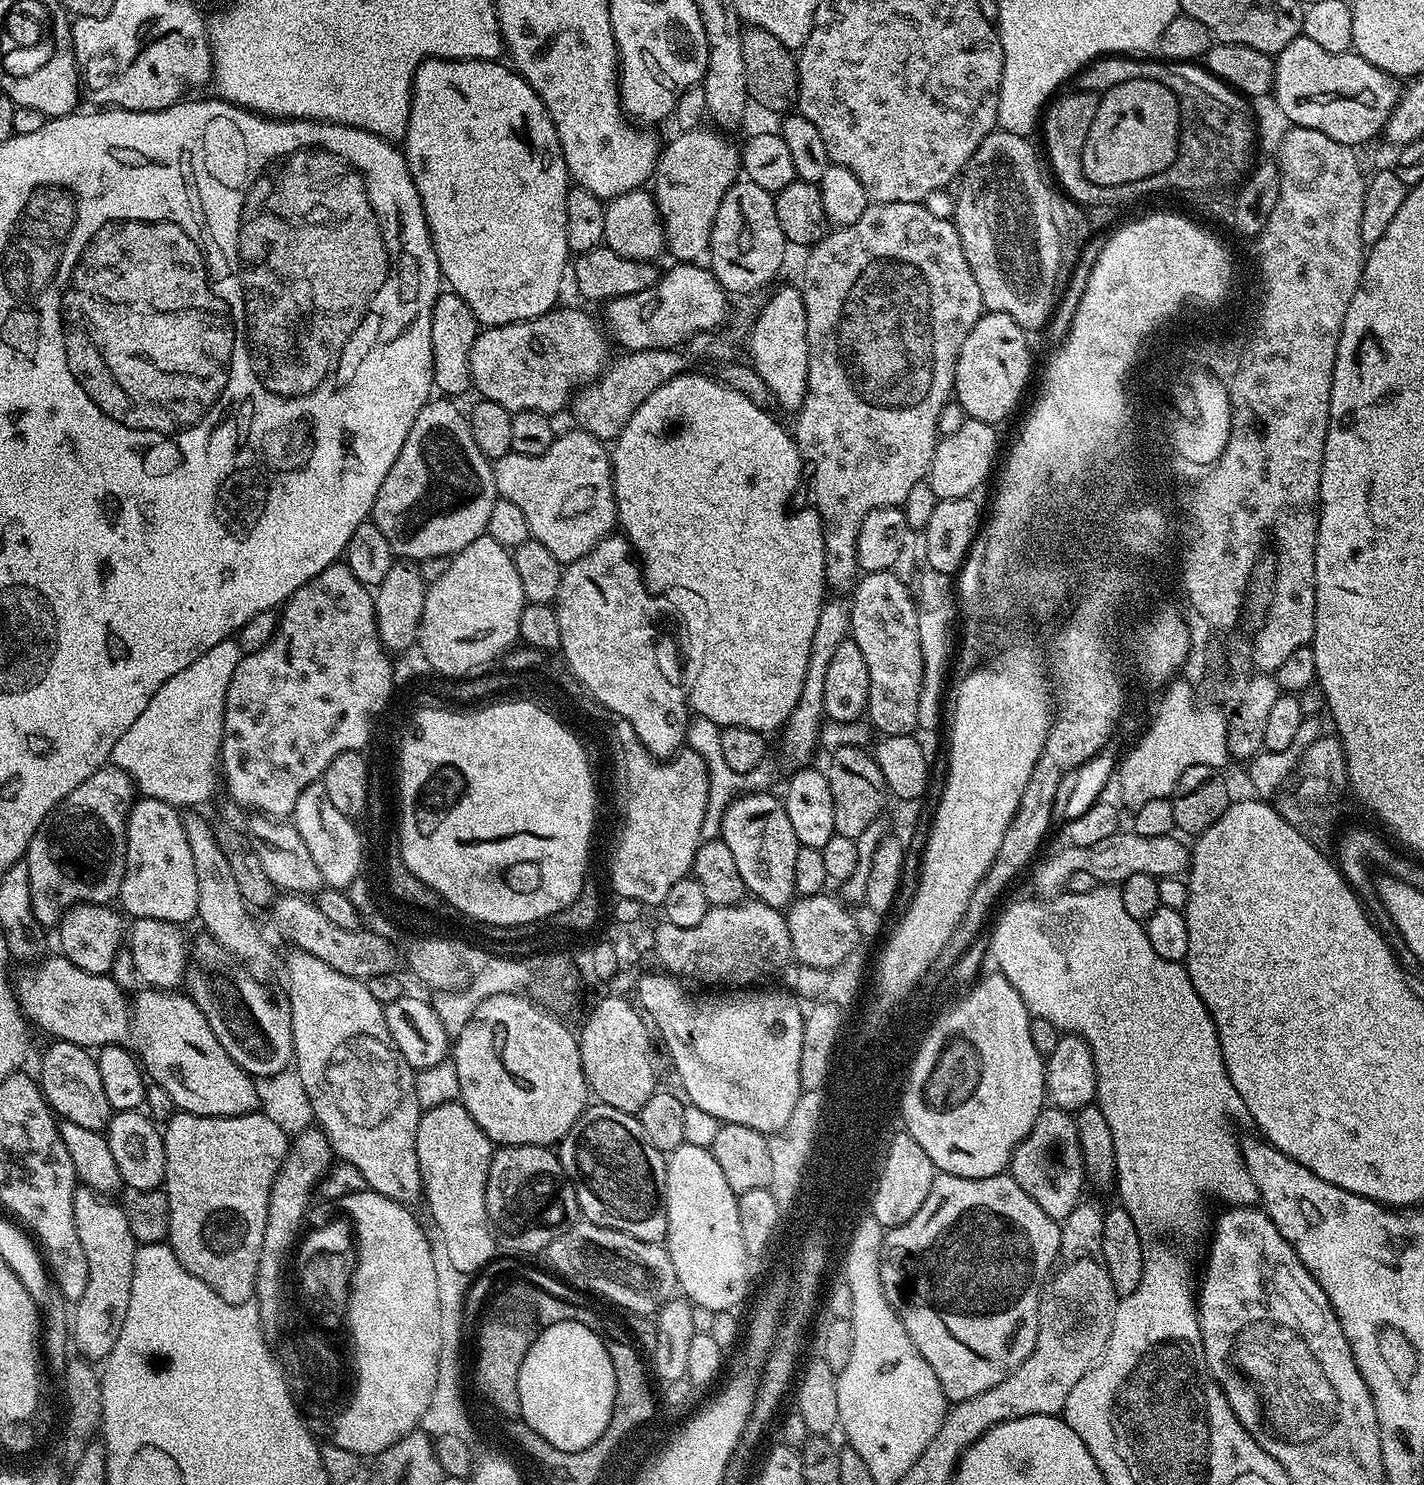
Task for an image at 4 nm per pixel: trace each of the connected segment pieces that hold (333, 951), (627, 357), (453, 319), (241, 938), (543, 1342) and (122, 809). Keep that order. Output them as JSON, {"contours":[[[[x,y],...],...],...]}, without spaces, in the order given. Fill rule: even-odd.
{"contours":[[[[300,894],[277,895],[270,905],[272,924],[284,940],[292,943],[293,949],[314,954],[326,966],[338,970],[338,974],[353,976],[356,980],[367,981],[371,976],[387,976],[395,973],[396,952],[392,949],[392,940],[387,936],[378,936],[369,930],[342,930],[322,914],[319,905]]],[[[671,348],[625,351],[620,355],[624,356],[617,360],[615,357],[592,383],[583,385],[570,401],[570,413],[576,419],[575,427],[601,442],[615,441],[626,422],[630,422],[634,410],[638,410],[638,406],[642,406],[642,402],[646,402],[658,386],[670,382],[670,378],[680,375],[686,368],[685,353]]],[[[451,290],[441,291],[440,297],[434,302],[434,310],[430,318],[430,346],[432,347],[432,383],[437,393],[448,398],[455,398],[467,393],[472,388],[470,374],[470,350],[474,346],[476,336],[482,325],[474,318],[474,310],[462,302],[462,298]]],[[[188,810],[183,813],[182,819],[184,821],[184,829],[186,830],[186,842],[190,842],[190,854],[194,854],[194,874],[198,877],[198,910],[196,911],[199,923],[204,923],[203,931],[207,933],[207,935],[211,936],[213,940],[216,941],[217,944],[220,945],[221,948],[224,949],[225,952],[228,953],[229,957],[235,958],[241,965],[247,966],[253,973],[256,974],[264,974],[260,972],[264,972],[268,967],[271,966],[272,963],[275,962],[276,956],[272,953],[272,948],[270,945],[264,941],[264,936],[260,933],[260,928],[256,925],[256,920],[251,916],[250,907],[246,901],[243,900],[243,896],[240,890],[238,890],[238,882],[234,880],[234,873],[230,868],[229,862],[226,860],[226,855],[223,854],[222,848],[216,840],[216,831],[213,828],[213,825],[208,825],[206,821],[203,820],[202,817],[199,816],[199,811],[196,810]]],[[[578,1323],[555,1324],[546,1330],[542,1330],[540,1337],[530,1346],[526,1358],[522,1362],[522,1370],[518,1374],[518,1398],[520,1399],[520,1416],[522,1419],[537,1431],[551,1446],[556,1446],[558,1450],[584,1451],[594,1442],[597,1442],[606,1430],[607,1423],[610,1422],[611,1411],[616,1405],[616,1379],[614,1378],[614,1362],[612,1355],[608,1352],[608,1344],[603,1340],[604,1336],[599,1332],[590,1330],[589,1327]]],[[[105,766],[90,774],[44,819],[26,857],[38,923],[56,926],[75,904],[111,905],[119,897],[126,870],[126,826],[133,803],[132,779],[118,767]]]]}

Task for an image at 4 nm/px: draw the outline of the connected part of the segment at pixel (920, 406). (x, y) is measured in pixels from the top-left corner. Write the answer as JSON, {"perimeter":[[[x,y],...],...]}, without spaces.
{"perimeter":[[[872,202],[872,203],[869,203],[869,205],[868,205],[868,208],[867,208],[867,209],[866,209],[866,210],[865,210],[865,212],[864,212],[864,213],[863,213],[863,214],[862,214],[862,218],[858,218],[858,222],[854,222],[854,223],[853,223],[853,224],[851,224],[851,225],[850,225],[850,226],[846,226],[846,227],[845,227],[845,228],[836,228],[836,229],[835,229],[835,230],[832,230],[832,231],[829,231],[829,232],[828,232],[828,233],[827,233],[827,234],[825,234],[825,236],[824,236],[824,237],[822,237],[822,239],[820,239],[820,241],[818,241],[818,243],[816,243],[816,244],[813,244],[813,245],[811,245],[811,248],[810,248],[810,251],[809,251],[809,252],[812,252],[812,253],[810,253],[810,254],[809,254],[809,256],[808,256],[808,261],[806,261],[806,262],[805,262],[805,264],[804,264],[804,284],[803,284],[803,283],[802,283],[802,291],[803,291],[803,294],[804,294],[804,305],[805,305],[805,306],[806,306],[806,334],[807,334],[807,335],[808,335],[808,389],[807,389],[807,390],[806,390],[806,398],[805,398],[805,399],[804,399],[804,404],[803,404],[803,405],[802,405],[802,406],[801,406],[801,407],[800,407],[800,408],[799,408],[799,410],[798,410],[798,415],[797,415],[797,416],[796,416],[796,417],[795,417],[795,419],[796,419],[796,418],[797,418],[797,420],[796,420],[796,428],[795,428],[795,427],[794,427],[794,439],[795,439],[795,442],[796,442],[796,445],[797,445],[797,446],[798,446],[798,450],[799,450],[799,451],[800,451],[800,458],[801,458],[801,461],[802,461],[802,464],[803,464],[803,467],[804,467],[804,468],[805,468],[805,469],[806,469],[806,484],[809,484],[809,486],[810,486],[810,487],[812,487],[812,501],[810,501],[810,504],[811,504],[811,507],[812,507],[812,508],[813,508],[813,509],[814,509],[814,511],[816,511],[816,512],[817,512],[817,513],[818,513],[818,514],[819,514],[819,516],[820,516],[820,521],[821,521],[821,522],[822,522],[822,534],[823,534],[823,535],[824,535],[824,582],[825,582],[825,585],[827,585],[827,587],[828,587],[828,588],[829,588],[829,589],[832,589],[832,588],[845,588],[845,590],[848,590],[848,589],[851,589],[851,588],[852,588],[852,587],[853,587],[853,584],[854,584],[854,581],[855,581],[855,580],[856,580],[856,579],[857,579],[857,576],[858,576],[858,565],[857,565],[857,562],[856,562],[856,539],[857,539],[857,538],[858,538],[858,530],[859,530],[859,529],[860,529],[860,527],[861,527],[861,526],[862,526],[862,518],[866,518],[866,514],[870,514],[870,510],[874,510],[874,509],[875,509],[875,508],[894,508],[894,507],[897,507],[897,506],[900,506],[900,505],[903,505],[903,503],[904,503],[904,499],[905,499],[905,498],[907,498],[907,497],[908,497],[908,495],[909,495],[909,494],[910,494],[910,490],[914,490],[914,480],[921,480],[921,481],[923,481],[923,480],[924,480],[924,479],[925,479],[925,477],[927,477],[927,475],[928,475],[928,471],[929,471],[929,470],[930,470],[930,466],[931,466],[931,465],[932,465],[932,459],[933,459],[933,458],[934,458],[934,454],[935,454],[935,453],[936,453],[936,445],[937,445],[937,443],[938,443],[938,431],[937,431],[937,432],[936,432],[936,427],[938,427],[938,426],[939,426],[939,424],[940,424],[940,415],[942,415],[942,414],[943,414],[943,412],[944,412],[944,407],[946,407],[946,406],[947,406],[947,404],[948,404],[948,400],[949,400],[949,404],[950,404],[950,397],[951,397],[951,396],[952,396],[952,395],[953,395],[953,392],[954,392],[954,389],[955,389],[955,387],[956,387],[956,363],[957,363],[957,362],[958,362],[958,354],[959,354],[959,353],[960,353],[960,351],[961,351],[961,350],[962,350],[962,342],[966,342],[966,334],[970,334],[970,330],[974,330],[974,326],[975,326],[975,325],[976,325],[976,324],[977,324],[977,322],[979,322],[979,321],[980,321],[980,318],[981,318],[981,316],[983,316],[983,315],[984,315],[984,313],[985,313],[985,311],[986,311],[986,309],[985,309],[985,307],[984,307],[984,303],[983,303],[983,302],[982,302],[982,290],[978,290],[978,282],[974,282],[974,274],[973,274],[973,273],[972,273],[972,271],[971,271],[971,270],[970,270],[970,262],[966,262],[966,254],[965,254],[965,253],[964,253],[964,251],[963,251],[963,250],[962,250],[962,242],[961,242],[961,241],[960,241],[960,239],[959,239],[959,238],[958,238],[958,230],[957,230],[957,229],[956,229],[956,226],[955,226],[955,223],[953,223],[953,221],[952,221],[952,220],[951,220],[951,219],[948,219],[948,220],[943,220],[943,218],[942,218],[942,217],[940,217],[940,216],[935,216],[935,214],[934,214],[934,213],[932,213],[932,212],[931,212],[931,210],[930,210],[930,209],[928,209],[928,208],[924,208],[924,207],[928,207],[928,206],[925,206],[925,205],[924,205],[924,204],[923,204],[923,203],[919,203],[919,204],[907,204],[907,203],[906,203],[906,202],[894,202],[894,203],[893,203],[893,204],[877,204],[877,203],[875,203],[875,202]]]}

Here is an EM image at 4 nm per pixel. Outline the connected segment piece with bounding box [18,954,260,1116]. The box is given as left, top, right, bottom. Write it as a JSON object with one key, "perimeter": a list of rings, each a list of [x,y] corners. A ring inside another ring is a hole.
{"perimeter":[[[62,954],[55,955],[49,960],[41,959],[32,966],[37,968],[21,974],[20,984],[18,980],[20,1009],[35,1027],[37,1024],[56,1040],[74,1042],[89,1050],[99,1050],[110,1044],[120,1044],[134,1050],[142,1061],[147,1079],[162,1086],[162,1090],[166,1090],[166,1094],[174,1098],[177,1109],[181,1112],[193,1112],[199,1116],[241,1116],[257,1111],[260,1103],[256,1093],[257,1081],[246,1070],[242,1070],[242,1066],[235,1064],[226,1054],[226,1050],[222,1050],[222,1042],[214,1038],[214,1030],[210,1030],[206,1014],[198,1010],[191,996],[180,990],[145,987],[130,999],[129,993],[118,987],[111,975],[90,974],[74,966],[74,962],[70,962]]]}

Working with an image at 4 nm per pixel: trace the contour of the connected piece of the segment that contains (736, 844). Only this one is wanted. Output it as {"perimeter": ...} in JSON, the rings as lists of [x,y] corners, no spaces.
{"perimeter":[[[768,790],[747,792],[735,799],[725,810],[719,839],[730,846],[734,866],[738,866],[738,874],[742,874],[745,889],[763,904],[784,910],[796,896],[794,861],[802,845],[794,834],[794,826],[790,826],[783,799],[771,794]]]}

